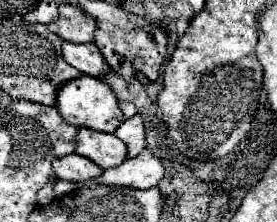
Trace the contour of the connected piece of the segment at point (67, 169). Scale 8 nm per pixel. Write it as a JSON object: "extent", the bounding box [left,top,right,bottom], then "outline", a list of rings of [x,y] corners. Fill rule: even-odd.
{"extent":[54,153,102,181],"outline":[[[70,153],[62,159],[54,159],[54,175],[58,179],[68,179],[68,181],[84,181],[90,177],[102,175],[102,167],[94,165],[90,159],[84,159],[76,153]]]}

